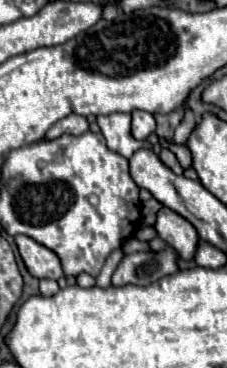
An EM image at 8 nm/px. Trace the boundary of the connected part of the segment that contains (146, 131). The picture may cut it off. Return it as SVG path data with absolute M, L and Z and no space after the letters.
M135 110L135 112L131 112L131 116L133 116L133 122L131 122L133 138L137 138L137 140L141 140L141 142L147 140L147 136L153 134L155 128L157 128L153 114L149 114L149 112L141 112L141 110Z

